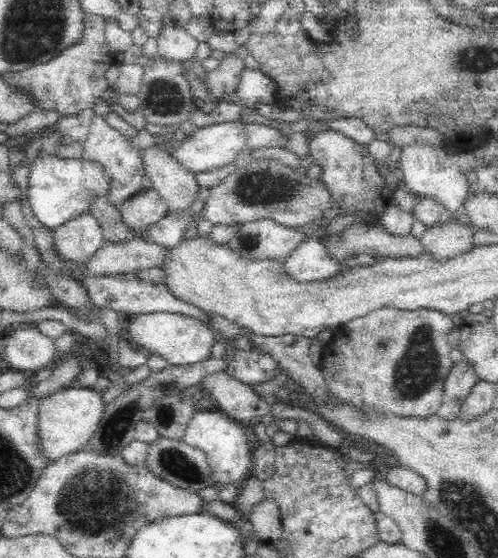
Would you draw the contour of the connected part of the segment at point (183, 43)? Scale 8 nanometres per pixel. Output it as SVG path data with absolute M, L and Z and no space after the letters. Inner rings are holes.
M164 16L164 26L157 36L157 54L164 60L190 62L198 48L198 40L184 28L174 28L169 16Z

